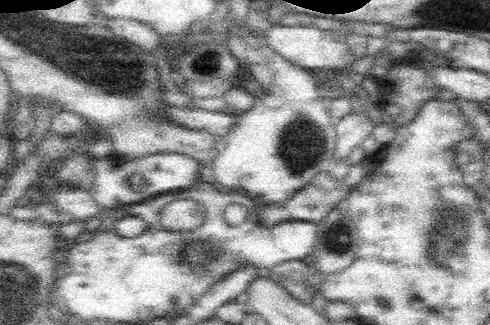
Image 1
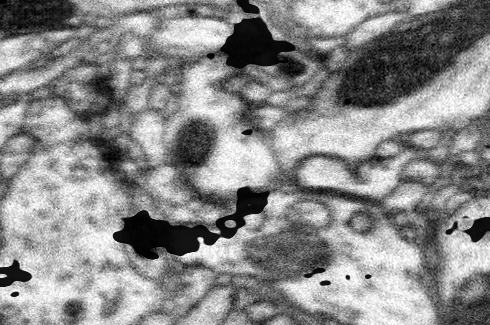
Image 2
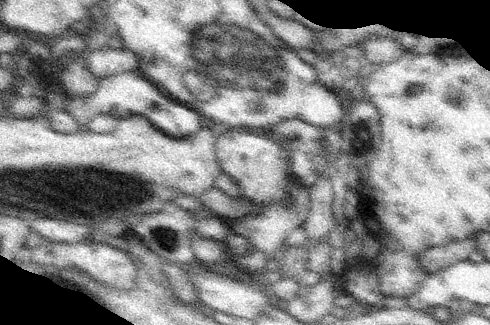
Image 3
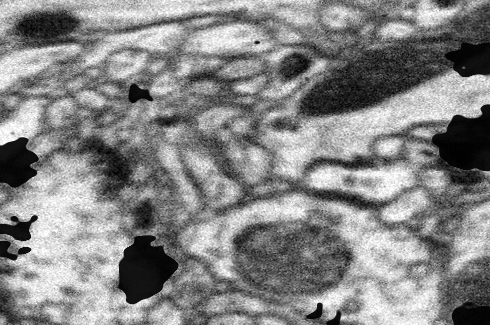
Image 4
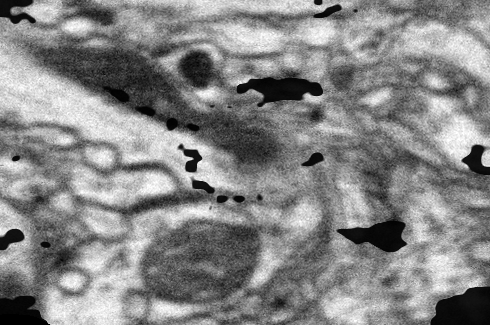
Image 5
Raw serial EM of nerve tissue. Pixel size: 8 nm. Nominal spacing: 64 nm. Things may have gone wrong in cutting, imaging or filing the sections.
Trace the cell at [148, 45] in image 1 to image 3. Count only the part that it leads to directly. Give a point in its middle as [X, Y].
[50, 228]

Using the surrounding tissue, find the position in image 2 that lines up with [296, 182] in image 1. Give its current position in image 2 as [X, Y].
[191, 181]

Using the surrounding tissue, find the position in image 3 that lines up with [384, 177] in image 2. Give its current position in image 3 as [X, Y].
[117, 92]

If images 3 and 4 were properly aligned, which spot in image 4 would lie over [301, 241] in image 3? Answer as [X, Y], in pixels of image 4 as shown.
[161, 110]

